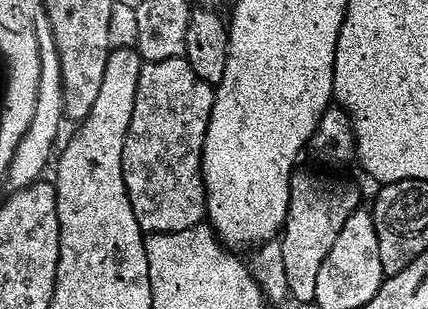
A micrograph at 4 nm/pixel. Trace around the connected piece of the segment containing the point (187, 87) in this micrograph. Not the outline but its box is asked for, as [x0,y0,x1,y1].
[123,57,216,235]

